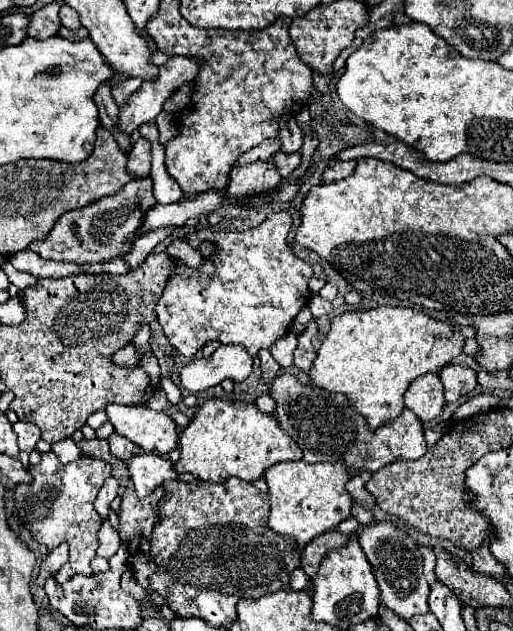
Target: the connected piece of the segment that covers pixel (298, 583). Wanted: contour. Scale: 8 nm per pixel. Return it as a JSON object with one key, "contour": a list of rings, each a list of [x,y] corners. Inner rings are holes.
{"contour":[[[302,568],[292,571],[292,577],[290,577],[290,589],[304,589],[304,585],[310,583],[310,577],[304,573]]]}

